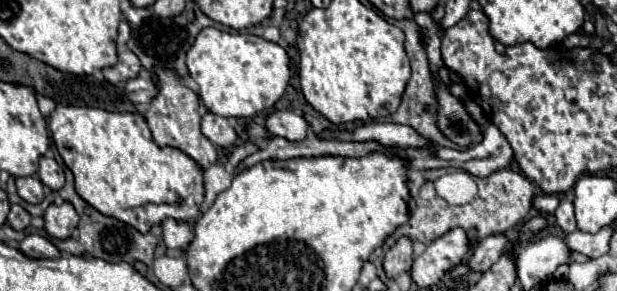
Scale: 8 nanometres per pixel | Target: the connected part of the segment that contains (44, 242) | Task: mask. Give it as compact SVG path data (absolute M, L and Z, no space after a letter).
M29 234L19 242L19 250L29 258L57 258L61 252L43 236Z

